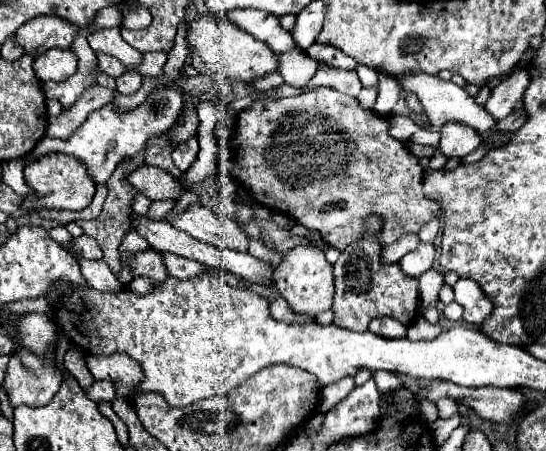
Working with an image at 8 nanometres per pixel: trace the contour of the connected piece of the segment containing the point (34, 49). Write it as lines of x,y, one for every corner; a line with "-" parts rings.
36,17
16,31
16,41
26,55
38,57
52,47
68,49
76,37
76,27
60,17

